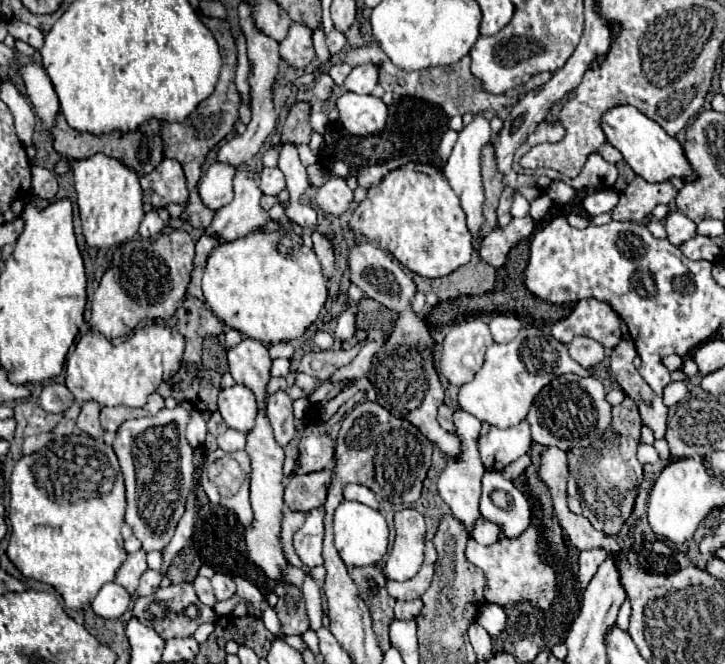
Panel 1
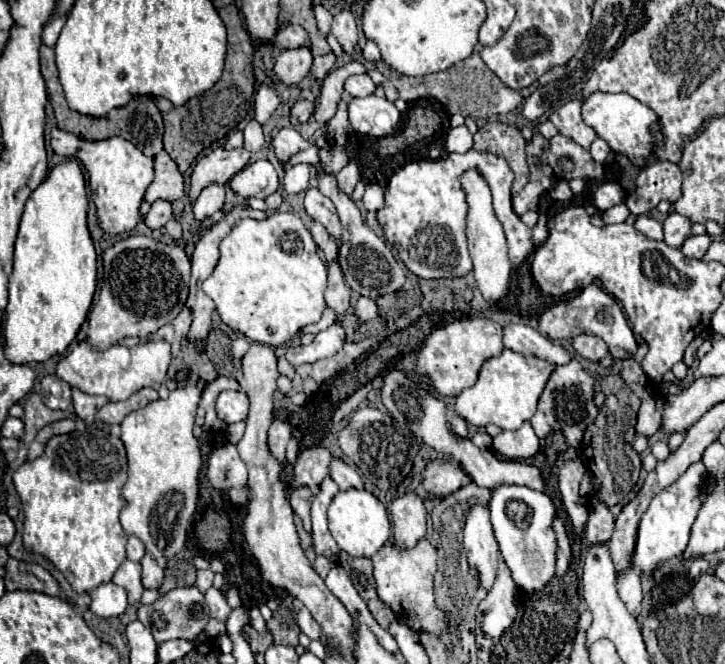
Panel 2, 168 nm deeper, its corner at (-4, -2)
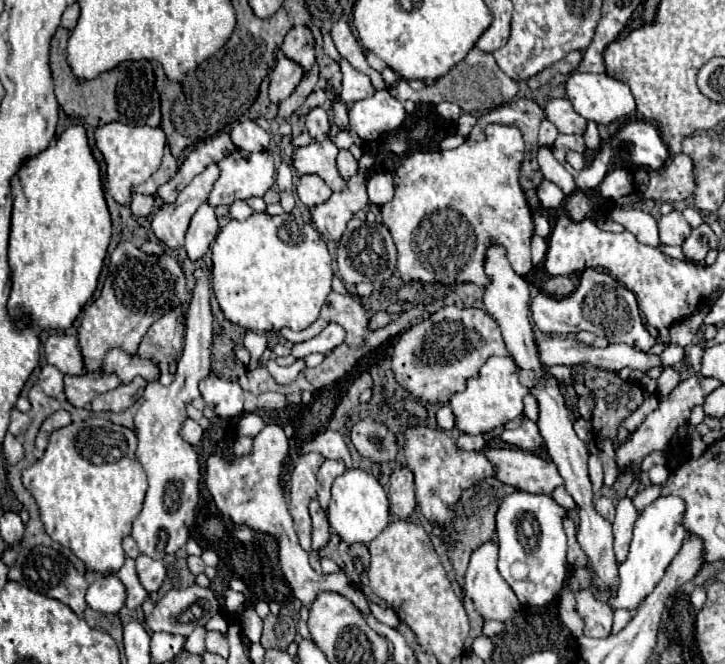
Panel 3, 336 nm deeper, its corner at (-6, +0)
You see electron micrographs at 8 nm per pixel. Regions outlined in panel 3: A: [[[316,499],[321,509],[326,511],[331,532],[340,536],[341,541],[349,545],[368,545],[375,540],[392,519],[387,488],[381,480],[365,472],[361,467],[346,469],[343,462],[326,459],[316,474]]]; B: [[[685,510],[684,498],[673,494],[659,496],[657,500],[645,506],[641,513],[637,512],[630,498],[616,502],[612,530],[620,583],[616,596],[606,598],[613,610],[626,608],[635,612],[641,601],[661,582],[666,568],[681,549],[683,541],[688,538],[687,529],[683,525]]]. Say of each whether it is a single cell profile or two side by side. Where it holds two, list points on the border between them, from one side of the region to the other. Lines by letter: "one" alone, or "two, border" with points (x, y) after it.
A: two, border (345, 468), (331, 484), (331, 494), (326, 510)
B: two, border (640, 513), (633, 525), (626, 558), (618, 564)

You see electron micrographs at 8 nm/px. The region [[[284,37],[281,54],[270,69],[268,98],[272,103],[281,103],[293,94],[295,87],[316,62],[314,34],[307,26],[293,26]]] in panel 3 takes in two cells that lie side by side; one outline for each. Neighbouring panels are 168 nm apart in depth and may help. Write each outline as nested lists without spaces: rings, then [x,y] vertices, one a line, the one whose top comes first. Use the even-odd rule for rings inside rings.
[[[298,25],[293,26],[286,35],[283,45],[280,47],[281,54],[293,62],[297,62],[305,69],[305,73],[309,73],[314,62],[316,62],[314,34],[309,27]]]
[[[279,54],[267,77],[270,101],[278,104],[289,98],[304,75],[306,75],[305,69],[301,65]]]

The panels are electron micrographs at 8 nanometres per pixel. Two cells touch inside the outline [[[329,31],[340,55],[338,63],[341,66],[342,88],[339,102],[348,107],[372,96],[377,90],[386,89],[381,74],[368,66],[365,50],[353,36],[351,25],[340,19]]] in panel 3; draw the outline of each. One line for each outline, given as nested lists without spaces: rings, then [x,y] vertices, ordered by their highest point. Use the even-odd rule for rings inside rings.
[[[340,19],[330,27],[329,31],[340,57],[346,58],[355,70],[369,76],[374,90],[386,89],[381,74],[368,66],[365,50],[353,36],[351,25],[345,19]]]
[[[340,57],[338,60],[342,73],[342,88],[339,102],[343,106],[350,106],[353,103],[372,96],[376,90],[373,89],[369,76],[359,72],[349,64],[346,58]]]

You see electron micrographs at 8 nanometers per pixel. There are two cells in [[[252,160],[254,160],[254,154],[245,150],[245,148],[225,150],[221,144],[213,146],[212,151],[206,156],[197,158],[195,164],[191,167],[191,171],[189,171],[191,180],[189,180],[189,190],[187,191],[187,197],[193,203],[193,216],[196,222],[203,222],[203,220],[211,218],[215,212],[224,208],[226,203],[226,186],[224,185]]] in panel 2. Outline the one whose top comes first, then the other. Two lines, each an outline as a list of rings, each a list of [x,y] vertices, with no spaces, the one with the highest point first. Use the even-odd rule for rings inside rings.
[[[221,144],[213,146],[211,152],[197,158],[192,165],[187,197],[194,204],[203,188],[211,184],[225,185],[241,168],[254,160],[254,154],[245,148],[225,150]]]
[[[211,184],[203,188],[197,201],[193,204],[193,216],[196,222],[203,222],[224,208],[225,190],[226,186],[221,184]]]

